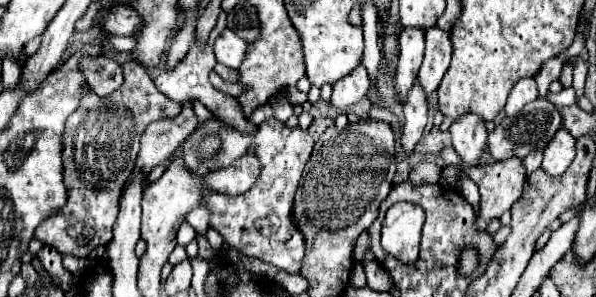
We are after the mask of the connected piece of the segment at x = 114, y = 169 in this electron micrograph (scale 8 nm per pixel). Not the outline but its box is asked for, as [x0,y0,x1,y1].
[34,62,180,258]

